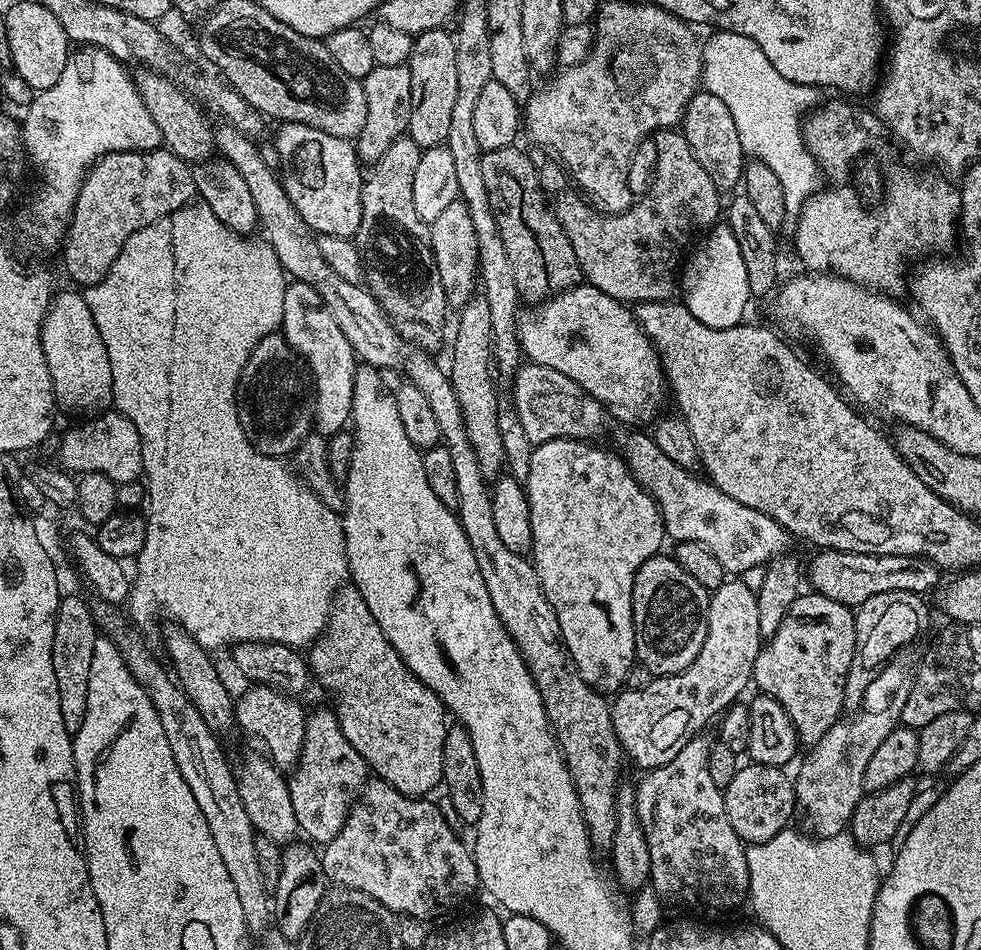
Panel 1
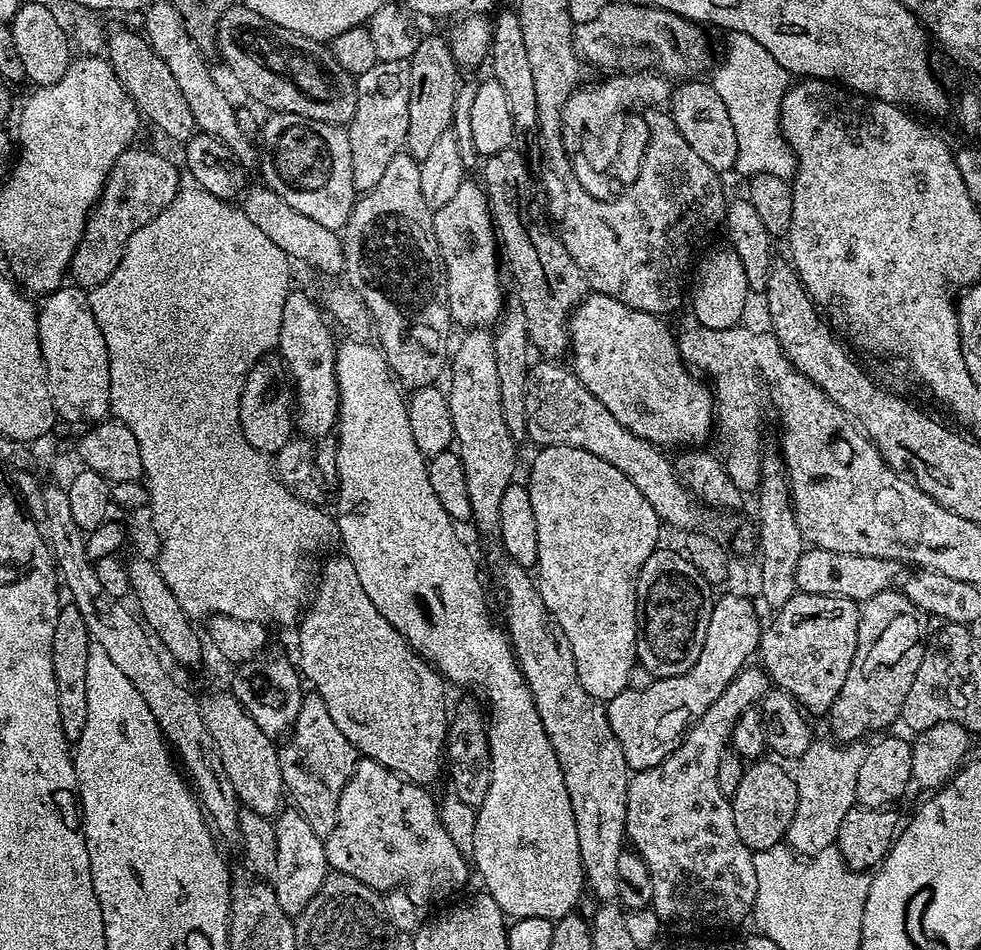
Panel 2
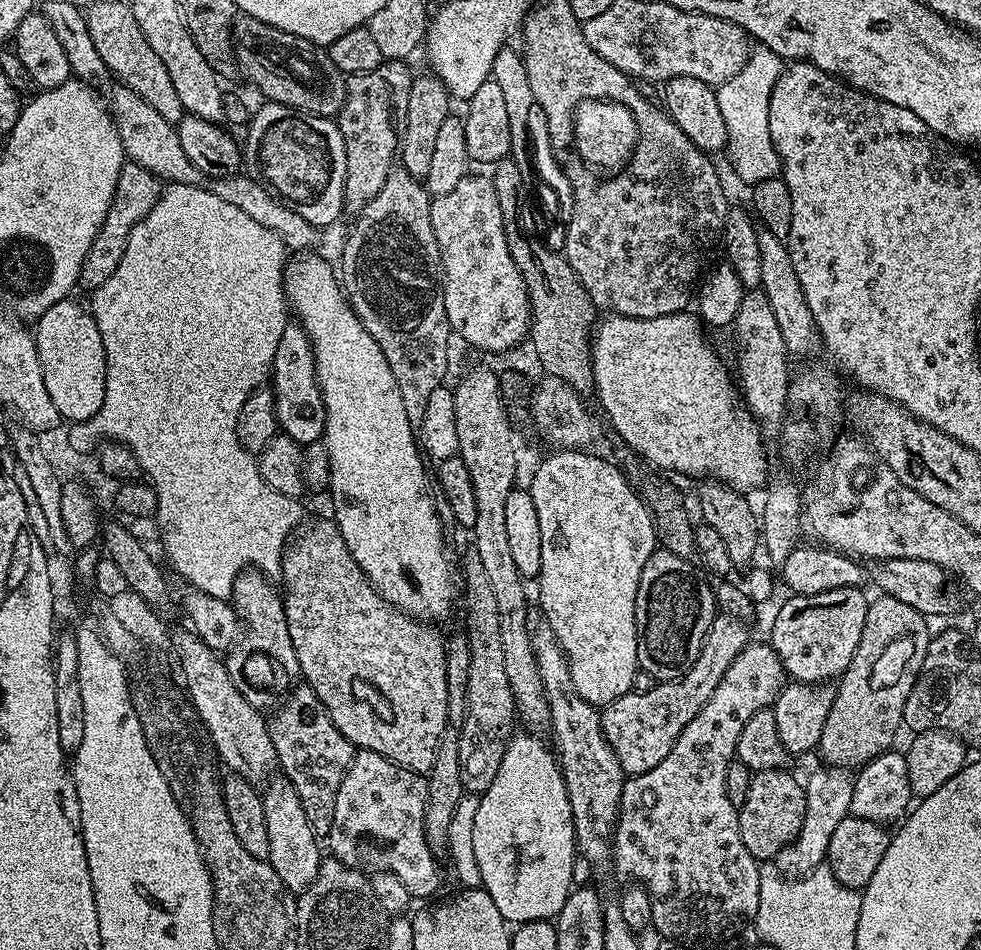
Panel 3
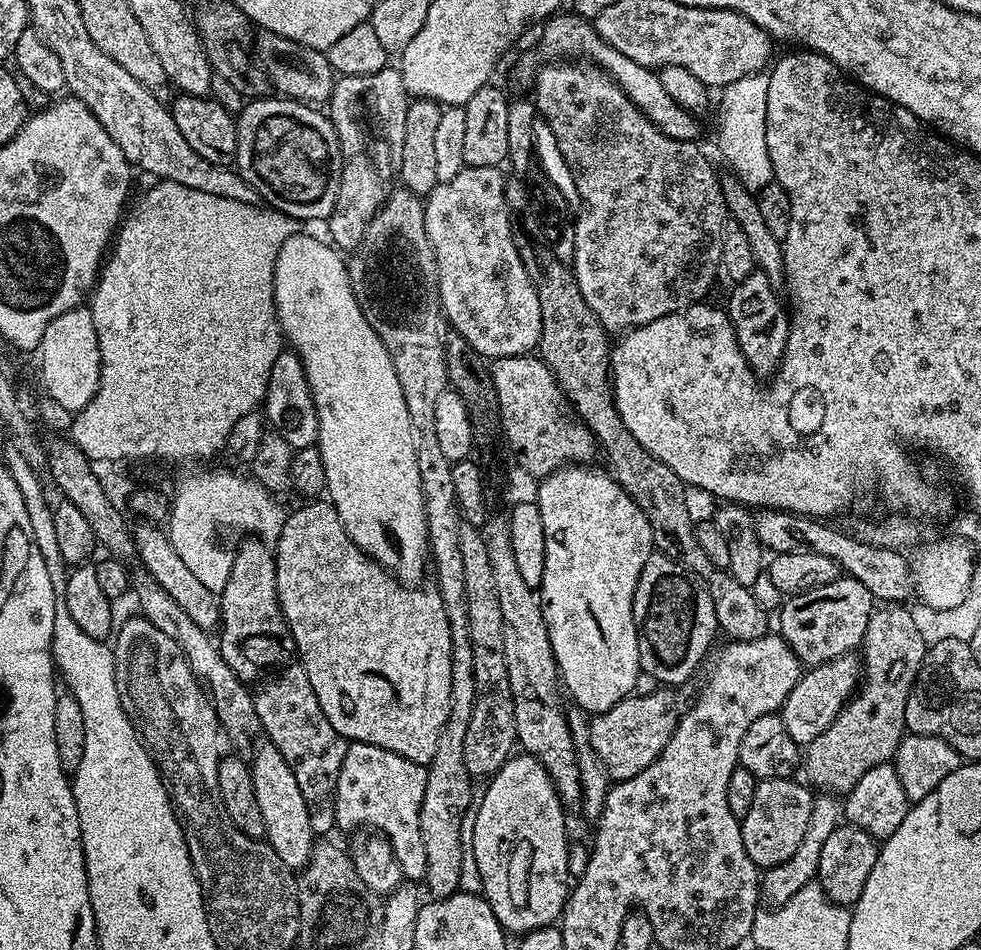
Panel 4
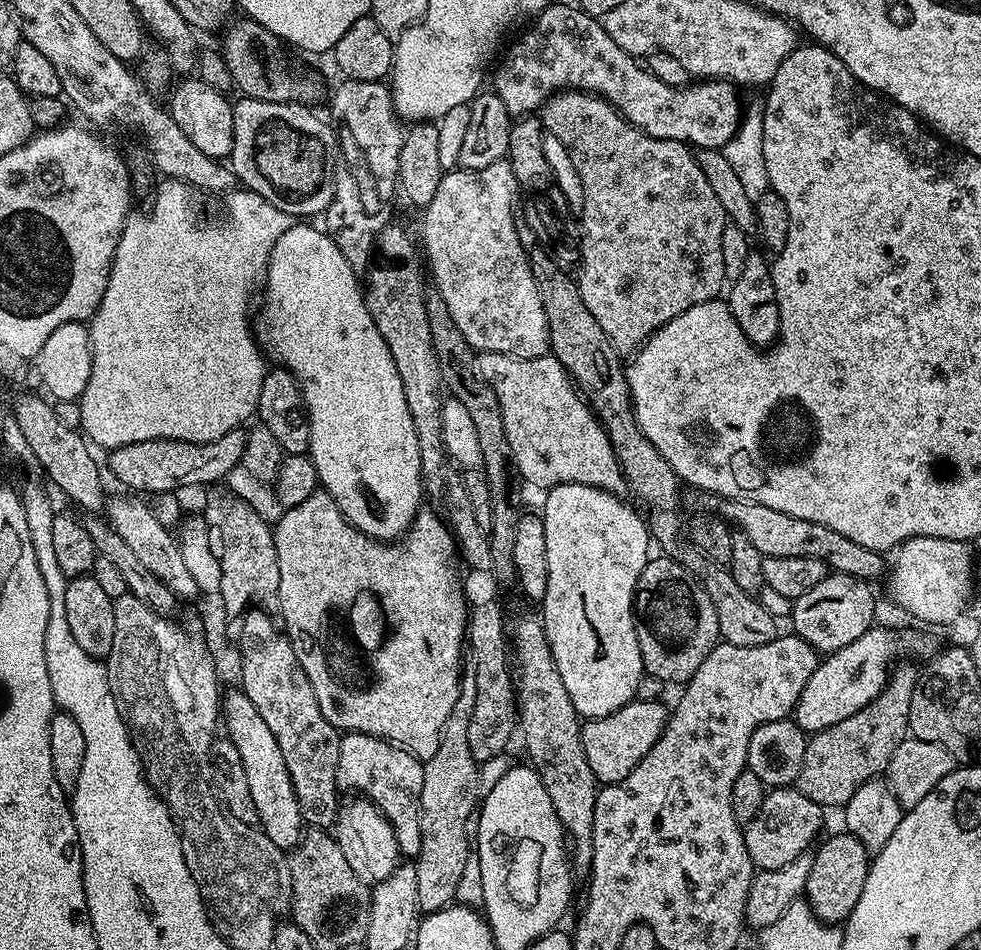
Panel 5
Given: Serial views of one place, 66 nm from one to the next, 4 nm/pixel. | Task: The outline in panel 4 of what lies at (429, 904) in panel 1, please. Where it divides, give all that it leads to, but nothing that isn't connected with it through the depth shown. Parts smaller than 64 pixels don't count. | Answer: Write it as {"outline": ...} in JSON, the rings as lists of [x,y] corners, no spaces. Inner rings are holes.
{"outline":[[[354,740],[349,743],[348,749],[346,750],[346,758],[342,758],[342,770],[338,774],[338,786],[336,787],[336,828],[344,832],[352,832],[355,828],[364,827],[372,828],[368,830],[375,830],[379,835],[390,842],[390,846],[394,850],[394,858],[398,858],[398,862],[400,863],[400,869],[404,872],[405,877],[412,882],[423,881],[424,875],[426,874],[426,846],[422,838],[420,811],[422,810],[422,798],[426,794],[427,777],[428,770],[425,765],[410,762],[410,758],[402,758],[402,754],[394,754],[390,750],[382,750],[382,746],[370,746],[366,742]]]}

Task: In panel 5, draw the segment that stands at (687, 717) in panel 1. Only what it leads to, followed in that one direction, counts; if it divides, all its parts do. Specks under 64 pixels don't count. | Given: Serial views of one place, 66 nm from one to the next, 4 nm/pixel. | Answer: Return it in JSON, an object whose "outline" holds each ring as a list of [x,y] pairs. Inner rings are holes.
{"outline":[[[634,699],[614,710],[614,714],[593,720],[585,719],[581,723],[582,750],[586,750],[586,762],[590,762],[590,770],[601,785],[622,782],[622,778],[626,778],[630,770],[634,770],[634,766],[646,758],[646,754],[650,754],[654,742],[658,742],[662,730],[668,724],[670,712],[662,705],[660,700]]]}

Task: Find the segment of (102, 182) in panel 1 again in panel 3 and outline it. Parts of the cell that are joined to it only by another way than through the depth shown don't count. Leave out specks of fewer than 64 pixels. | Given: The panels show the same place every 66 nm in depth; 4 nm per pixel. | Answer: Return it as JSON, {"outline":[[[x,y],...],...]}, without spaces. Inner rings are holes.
{"outline":[[[125,163],[123,170],[118,174],[118,186],[110,210],[104,219],[104,225],[96,233],[94,242],[82,262],[79,282],[81,289],[94,290],[102,286],[102,282],[106,282],[106,278],[110,278],[110,274],[118,270],[118,262],[122,262],[122,254],[126,250],[130,230],[134,230],[134,226],[138,226],[138,222],[142,222],[142,218],[150,214],[150,210],[158,202],[161,191],[162,180],[159,176],[144,169],[142,165]]]}

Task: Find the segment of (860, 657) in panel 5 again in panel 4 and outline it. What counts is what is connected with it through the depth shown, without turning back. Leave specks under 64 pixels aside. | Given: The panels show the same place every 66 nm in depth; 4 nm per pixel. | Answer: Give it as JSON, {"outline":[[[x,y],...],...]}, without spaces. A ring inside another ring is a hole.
{"outline":[[[852,654],[809,667],[801,675],[794,690],[790,690],[783,708],[778,713],[790,733],[790,738],[794,738],[794,742],[801,746],[814,742],[814,738],[818,738],[818,734],[822,734],[822,730],[826,730],[826,726],[834,722],[834,718],[857,691],[861,680],[861,661]]]}

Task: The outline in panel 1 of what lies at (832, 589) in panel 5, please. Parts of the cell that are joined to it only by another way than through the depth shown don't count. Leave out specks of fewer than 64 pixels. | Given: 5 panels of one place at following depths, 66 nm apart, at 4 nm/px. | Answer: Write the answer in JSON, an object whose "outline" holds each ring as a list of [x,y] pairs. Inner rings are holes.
{"outline":[[[808,590],[796,597],[794,606],[790,606],[790,610],[786,610],[786,618],[782,618],[782,626],[778,626],[778,630],[774,630],[774,634],[763,641],[758,658],[754,662],[752,680],[754,684],[760,687],[757,689],[763,695],[774,698],[782,706],[782,710],[786,710],[790,722],[796,728],[797,741],[801,745],[811,746],[818,742],[818,738],[822,738],[822,734],[826,734],[826,730],[830,730],[830,726],[834,726],[837,720],[841,719],[842,713],[845,711],[844,687],[846,686],[846,678],[848,677],[848,671],[850,670],[854,657],[856,657],[856,617],[853,609],[842,602],[834,602],[834,598],[819,596],[816,592]]]}

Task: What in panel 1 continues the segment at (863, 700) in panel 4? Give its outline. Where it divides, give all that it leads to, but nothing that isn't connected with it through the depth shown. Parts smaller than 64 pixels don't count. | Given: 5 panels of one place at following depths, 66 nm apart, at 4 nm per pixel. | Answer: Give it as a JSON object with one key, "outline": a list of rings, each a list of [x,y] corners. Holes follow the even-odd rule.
{"outline":[[[891,592],[874,594],[862,602],[856,617],[856,657],[846,678],[844,687],[844,707],[856,710],[861,707],[866,688],[870,686],[873,675],[880,671],[897,652],[907,649],[911,640],[920,632],[920,611],[924,604],[915,592]]]}

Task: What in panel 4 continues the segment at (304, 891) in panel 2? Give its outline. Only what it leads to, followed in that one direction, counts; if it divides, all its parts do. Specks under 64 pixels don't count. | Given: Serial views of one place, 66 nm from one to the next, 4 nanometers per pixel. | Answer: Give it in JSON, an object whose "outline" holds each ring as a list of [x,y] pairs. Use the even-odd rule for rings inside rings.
{"outline":[[[267,738],[261,739],[261,744],[254,748],[251,749],[250,767],[258,810],[262,810],[262,819],[266,822],[266,843],[272,847],[274,854],[278,854],[278,858],[282,858],[287,868],[303,869],[312,856],[314,833],[310,830],[310,814],[306,814],[306,801],[302,799],[302,790],[298,790],[294,770],[286,766],[286,758],[282,758]]]}

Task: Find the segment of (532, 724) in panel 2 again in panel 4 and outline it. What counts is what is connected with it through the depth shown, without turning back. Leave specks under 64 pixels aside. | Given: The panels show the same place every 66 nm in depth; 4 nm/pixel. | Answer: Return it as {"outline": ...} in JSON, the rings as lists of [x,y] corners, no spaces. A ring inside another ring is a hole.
{"outline":[[[293,234],[286,238],[282,250],[276,259],[274,270],[274,302],[276,303],[276,317],[280,323],[280,331],[287,347],[296,353],[306,370],[306,382],[312,391],[314,406],[318,414],[318,438],[315,446],[319,449],[322,467],[325,471],[325,489],[327,499],[334,507],[346,534],[366,553],[371,560],[378,561],[387,572],[392,573],[401,584],[416,586],[424,576],[424,564],[429,563],[430,549],[428,546],[428,519],[424,509],[424,495],[422,494],[422,478],[418,478],[418,458],[410,435],[410,414],[406,414],[406,398],[402,398],[402,386],[398,383],[398,374],[394,374],[394,366],[390,362],[390,354],[386,346],[382,346],[382,338],[374,334],[374,326],[366,322],[366,314],[358,306],[354,298],[354,290],[350,286],[348,266],[345,257],[331,243],[319,240],[316,236],[300,236]],[[516,754],[487,781],[484,797],[479,797],[474,823],[474,858],[478,858],[478,874],[482,874],[482,893],[494,910],[494,918],[505,933],[523,934],[535,928],[549,927],[559,921],[570,891],[568,880],[568,828],[564,825],[566,809],[561,804],[546,770],[533,756]]]}

